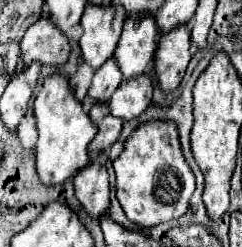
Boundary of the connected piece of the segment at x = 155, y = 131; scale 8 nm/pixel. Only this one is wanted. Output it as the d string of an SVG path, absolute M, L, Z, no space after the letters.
M143 123L127 139L123 153L113 161L113 169L117 175L117 199L131 223L139 227L155 227L179 219L189 209L189 199L195 191L195 177L183 159L179 135L173 123Z

